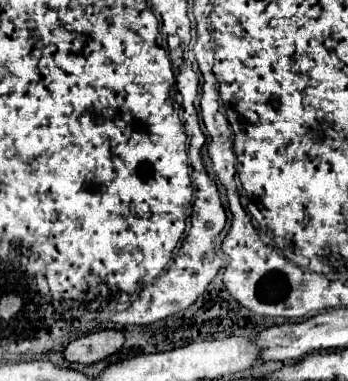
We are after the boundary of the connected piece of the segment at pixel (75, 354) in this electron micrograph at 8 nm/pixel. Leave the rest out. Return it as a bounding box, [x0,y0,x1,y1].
[64,330,124,364]

